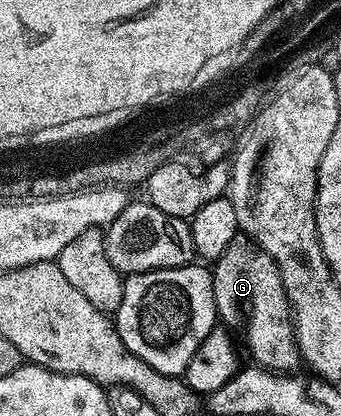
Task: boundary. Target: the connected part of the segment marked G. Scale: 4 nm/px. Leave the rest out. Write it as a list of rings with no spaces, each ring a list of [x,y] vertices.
[[[238,234],[214,261],[211,273],[216,315],[229,329],[244,328],[248,352],[256,359],[253,361],[272,372],[295,373],[302,361],[296,349],[286,290],[274,258],[247,236]]]

